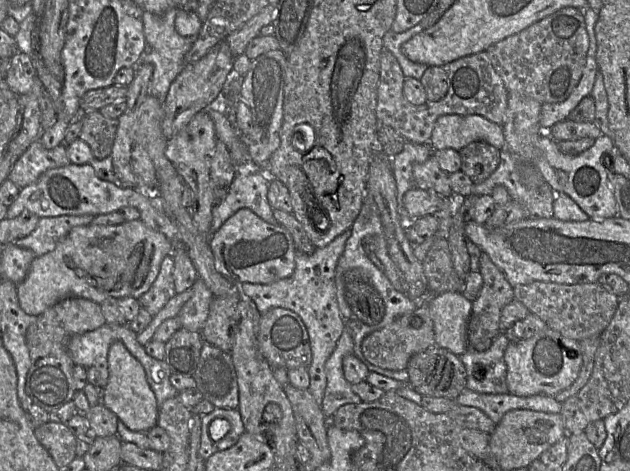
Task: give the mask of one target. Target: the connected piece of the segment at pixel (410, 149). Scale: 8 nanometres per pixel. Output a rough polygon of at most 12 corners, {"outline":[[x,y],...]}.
{"outline":[[406,141],[389,156],[397,201],[414,185],[413,168],[434,154],[430,144]]}

